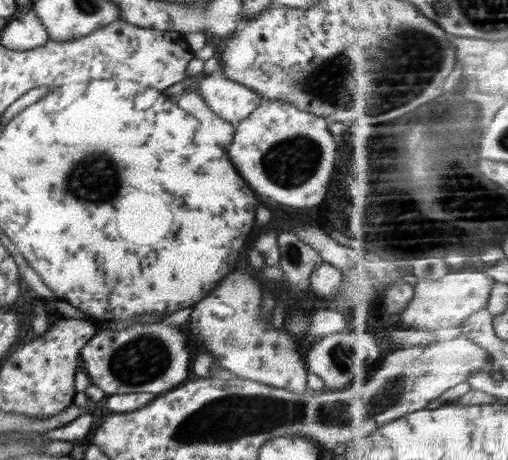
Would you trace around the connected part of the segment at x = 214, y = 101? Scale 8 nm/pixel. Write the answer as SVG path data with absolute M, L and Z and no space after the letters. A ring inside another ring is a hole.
M220 71L212 72L200 81L198 93L208 107L224 121L228 121L232 127L248 117L262 102L262 97L252 89L229 80Z

